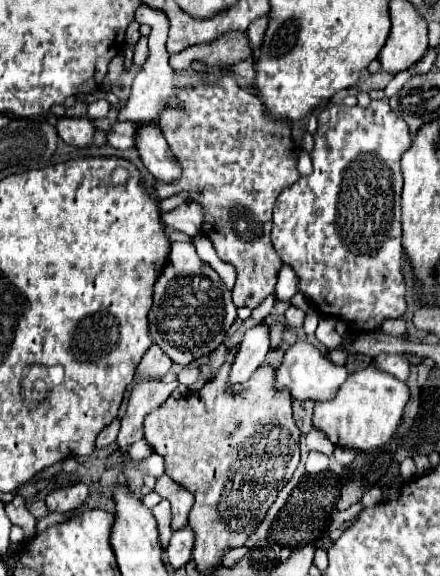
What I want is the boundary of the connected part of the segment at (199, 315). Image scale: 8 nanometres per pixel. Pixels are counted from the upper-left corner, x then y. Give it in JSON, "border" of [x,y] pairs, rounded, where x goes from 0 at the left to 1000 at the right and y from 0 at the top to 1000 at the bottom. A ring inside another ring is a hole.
{"border":[[[391,420],[377,462],[350,493],[345,517],[350,524],[336,542],[336,559],[350,597],[409,635],[427,635],[491,608],[536,556],[527,510],[514,503],[491,469],[450,448],[436,420]]]}

